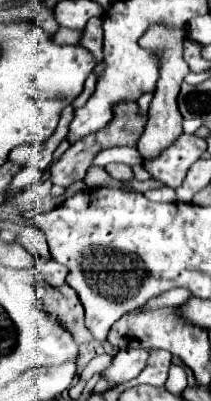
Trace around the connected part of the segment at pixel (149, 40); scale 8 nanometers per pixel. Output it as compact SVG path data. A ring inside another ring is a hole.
M149 26L147 34L143 34L143 38L139 40L139 44L145 50L159 50L159 82L149 106L149 120L147 126L137 142L137 150L141 152L143 158L155 158L161 150L165 150L173 140L177 140L177 136L183 132L181 128L181 114L177 110L177 94L181 88L183 78L191 72L187 62L183 60L183 42L185 42L185 30L167 30L167 26Z

